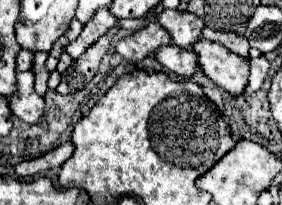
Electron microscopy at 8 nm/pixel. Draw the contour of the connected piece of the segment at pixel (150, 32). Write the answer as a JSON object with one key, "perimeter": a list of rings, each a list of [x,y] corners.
{"perimeter":[[[151,22],[149,26],[133,32],[131,36],[119,40],[117,44],[117,54],[121,54],[129,62],[139,62],[153,54],[157,48],[167,46],[171,42],[169,32],[161,28],[161,24]]]}

